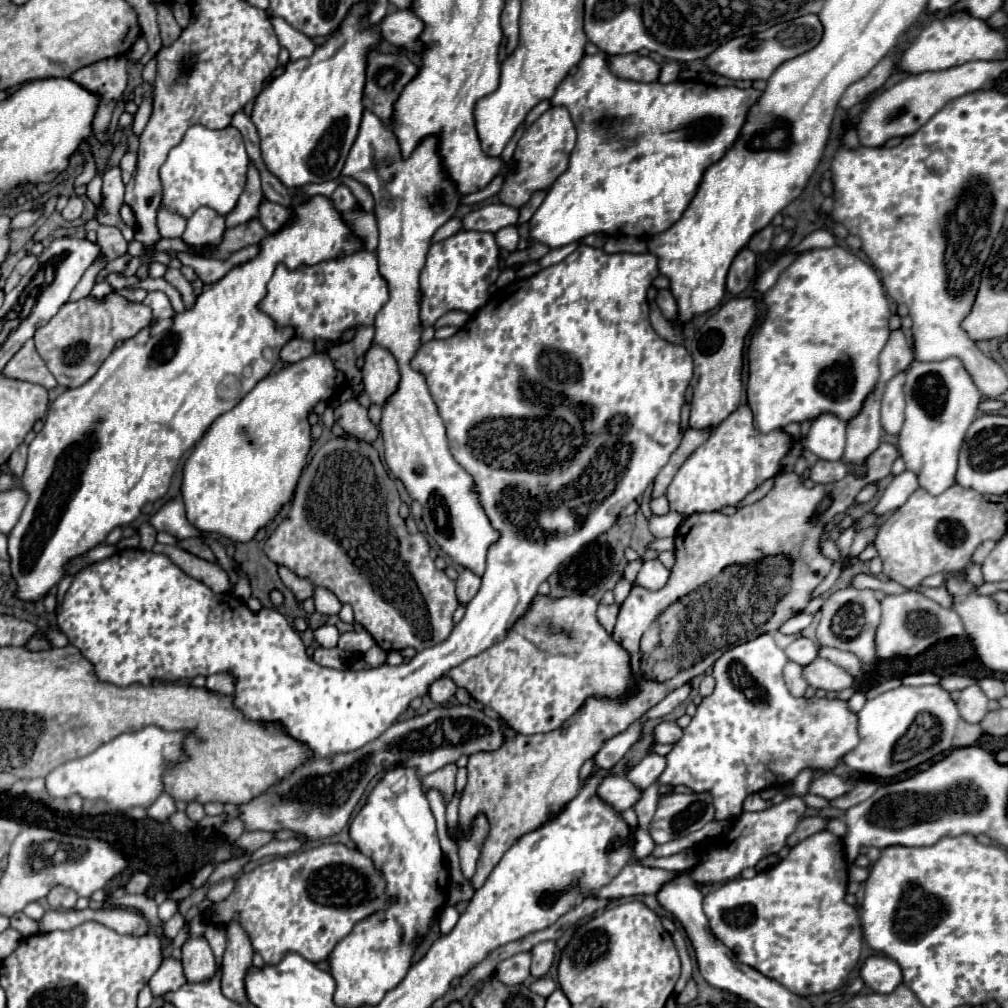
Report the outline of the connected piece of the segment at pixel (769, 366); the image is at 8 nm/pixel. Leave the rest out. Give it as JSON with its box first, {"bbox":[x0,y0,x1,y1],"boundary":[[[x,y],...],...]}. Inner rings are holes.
{"bbox":[747,246,891,434],"boundary":[[[841,246],[807,250],[779,274],[777,284],[765,292],[763,302],[767,306],[765,320],[753,332],[747,352],[747,402],[753,410],[755,428],[769,434],[791,422],[815,420],[821,414],[833,414],[843,422],[853,420],[877,386],[879,354],[891,332],[891,310],[875,268]]]}

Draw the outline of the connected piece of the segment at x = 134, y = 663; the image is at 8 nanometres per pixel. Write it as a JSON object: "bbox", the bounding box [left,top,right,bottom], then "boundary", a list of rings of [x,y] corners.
{"bbox":[55,246,693,758],"boundary":[[[579,246],[563,262],[549,266],[527,280],[521,280],[521,282],[517,280],[517,282],[497,290],[491,296],[491,300],[483,306],[483,310],[475,312],[471,316],[471,320],[463,328],[459,328],[459,332],[455,336],[451,336],[447,340],[431,340],[431,342],[423,344],[415,352],[415,356],[411,358],[411,368],[425,376],[429,392],[431,392],[431,396],[435,396],[439,416],[443,418],[445,428],[447,428],[447,438],[449,438],[449,448],[453,452],[453,458],[475,478],[477,492],[481,496],[481,504],[483,504],[493,528],[497,528],[501,532],[499,542],[493,544],[493,548],[487,554],[487,570],[483,574],[481,588],[479,588],[477,596],[467,604],[463,620],[459,624],[455,624],[455,628],[447,640],[443,640],[423,652],[417,652],[409,662],[403,662],[399,666],[383,664],[383,666],[369,668],[369,670],[323,668],[323,666],[315,664],[305,654],[305,646],[301,640],[285,640],[285,624],[289,624],[289,622],[279,612],[275,612],[271,608],[263,608],[259,614],[253,614],[245,606],[245,602],[235,597],[231,592],[213,594],[205,584],[201,584],[199,580],[187,576],[181,568],[177,568],[167,556],[147,552],[141,548],[119,550],[111,558],[89,564],[87,568],[79,570],[73,576],[69,590],[63,596],[63,602],[55,608],[57,626],[69,638],[69,642],[73,646],[77,646],[81,650],[81,654],[95,666],[95,672],[97,672],[99,680],[103,680],[103,682],[113,682],[117,686],[129,686],[133,682],[139,682],[139,684],[151,684],[153,680],[175,682],[175,680],[191,680],[199,674],[211,676],[217,672],[233,672],[237,676],[235,704],[245,714],[247,720],[281,722],[285,732],[289,732],[289,736],[293,736],[299,742],[305,742],[313,750],[315,758],[329,758],[329,756],[341,754],[341,752],[351,752],[351,750],[365,746],[367,742],[375,740],[381,732],[385,732],[409,708],[413,698],[425,696],[429,692],[429,686],[435,680],[445,676],[451,668],[463,664],[467,658],[477,656],[483,650],[487,650],[489,646],[501,642],[507,636],[507,632],[513,628],[513,624],[525,614],[527,606],[531,604],[531,600],[537,594],[539,584],[543,580],[547,580],[565,560],[575,556],[581,550],[581,546],[585,546],[587,542],[591,542],[599,534],[607,532],[617,522],[619,512],[647,490],[647,486],[655,480],[657,472],[669,462],[669,456],[679,446],[681,436],[683,436],[683,432],[679,428],[681,406],[685,402],[685,388],[689,386],[691,376],[693,376],[693,360],[691,360],[691,354],[683,346],[673,346],[673,344],[665,342],[661,336],[657,336],[657,332],[649,324],[647,290],[657,276],[659,276],[659,268],[657,268],[655,254],[649,254],[649,252],[647,254],[605,254],[599,248]]]}

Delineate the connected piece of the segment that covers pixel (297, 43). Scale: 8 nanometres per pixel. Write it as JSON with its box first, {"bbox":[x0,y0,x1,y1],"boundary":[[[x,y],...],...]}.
{"bbox":[271,18,315,60],"boundary":[[[271,18],[271,24],[275,28],[275,34],[279,38],[279,44],[289,50],[291,60],[299,60],[299,58],[305,58],[305,56],[311,56],[313,54],[315,44],[305,34],[301,34],[299,30],[295,30],[293,26],[289,26],[281,18]]]}

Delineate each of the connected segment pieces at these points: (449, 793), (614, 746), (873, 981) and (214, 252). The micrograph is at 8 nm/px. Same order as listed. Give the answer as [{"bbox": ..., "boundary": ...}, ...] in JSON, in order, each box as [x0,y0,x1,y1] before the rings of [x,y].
[{"bbox":[421,764,457,806],"boundary":[[[449,764],[449,766],[445,766],[445,768],[429,774],[429,776],[423,776],[421,788],[423,788],[423,792],[439,790],[443,796],[443,802],[447,806],[451,802],[451,798],[455,796],[455,774],[457,774],[457,766]]]},{"bbox":[593,722,641,770],"boundary":[[[635,722],[635,724],[631,724],[625,732],[609,738],[609,740],[603,744],[603,748],[595,754],[595,758],[593,758],[595,764],[597,764],[599,768],[603,768],[603,770],[613,768],[613,766],[625,756],[625,752],[629,750],[629,746],[639,740],[639,730],[641,730],[641,722]]]},{"bbox":[861,956,903,994],"boundary":[[[887,956],[867,958],[861,968],[861,978],[873,992],[879,994],[889,994],[903,982],[899,964]]]},{"bbox":[209,218,265,258],"boundary":[[[253,218],[251,222],[245,222],[241,226],[225,230],[225,238],[219,246],[209,246],[211,256],[215,258],[227,258],[231,252],[237,252],[249,244],[257,244],[265,238],[265,228],[259,222],[259,218]]]}]

